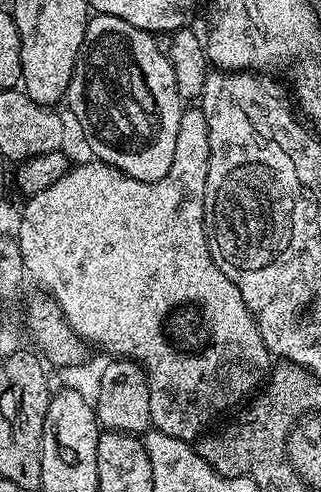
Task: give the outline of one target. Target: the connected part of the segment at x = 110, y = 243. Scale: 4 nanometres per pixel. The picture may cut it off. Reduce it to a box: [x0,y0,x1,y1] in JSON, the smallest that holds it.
[17,111,273,443]

